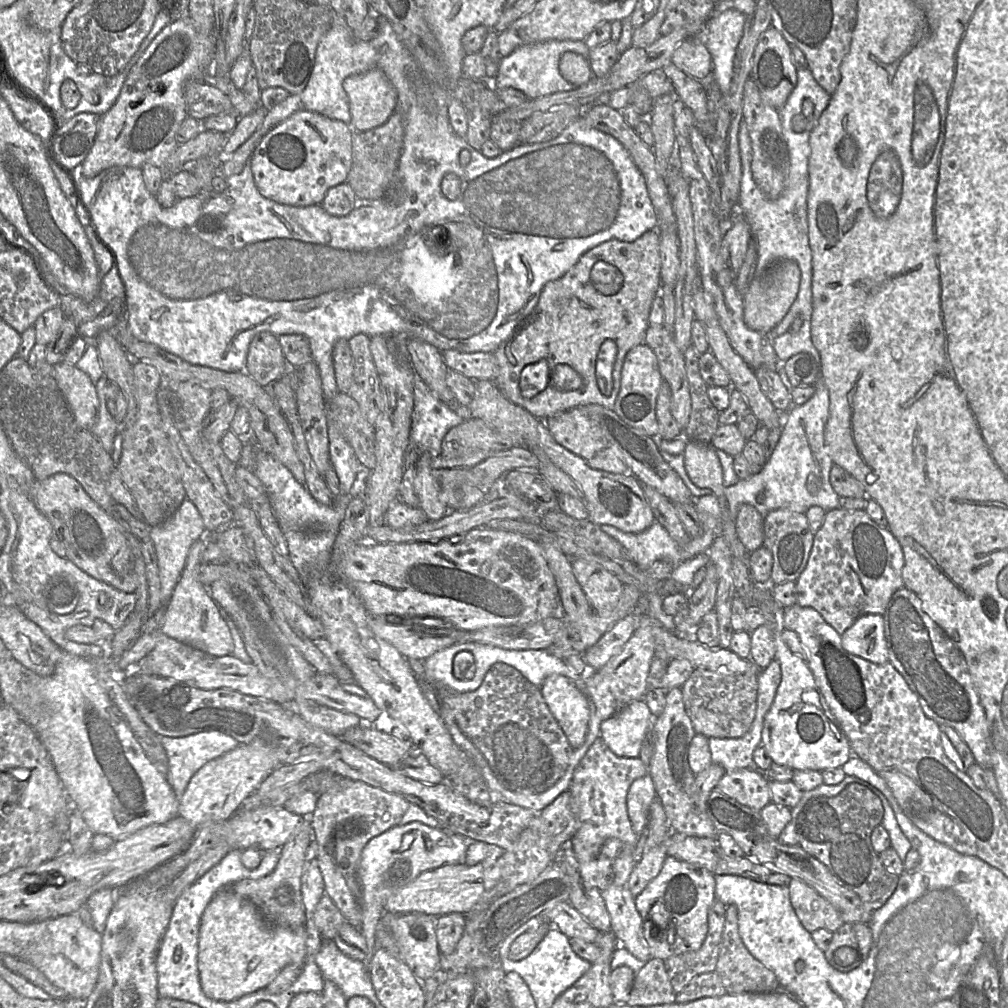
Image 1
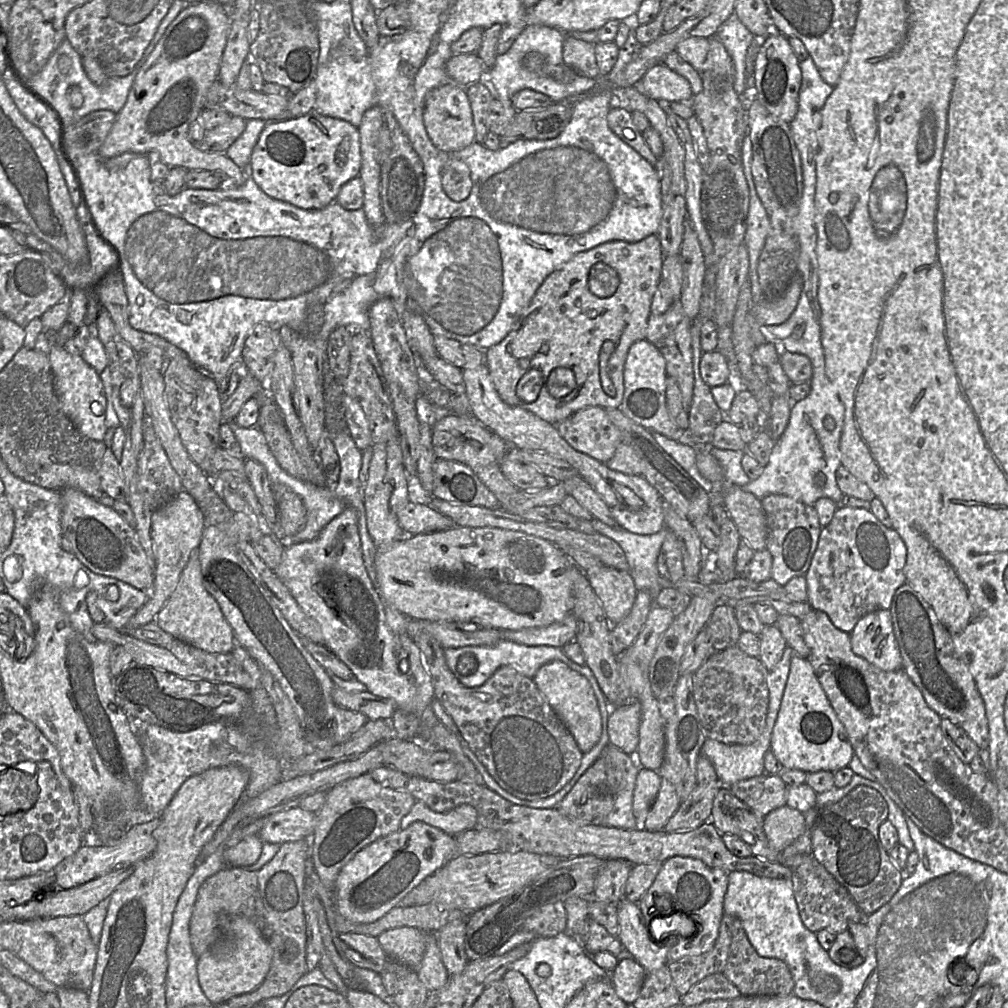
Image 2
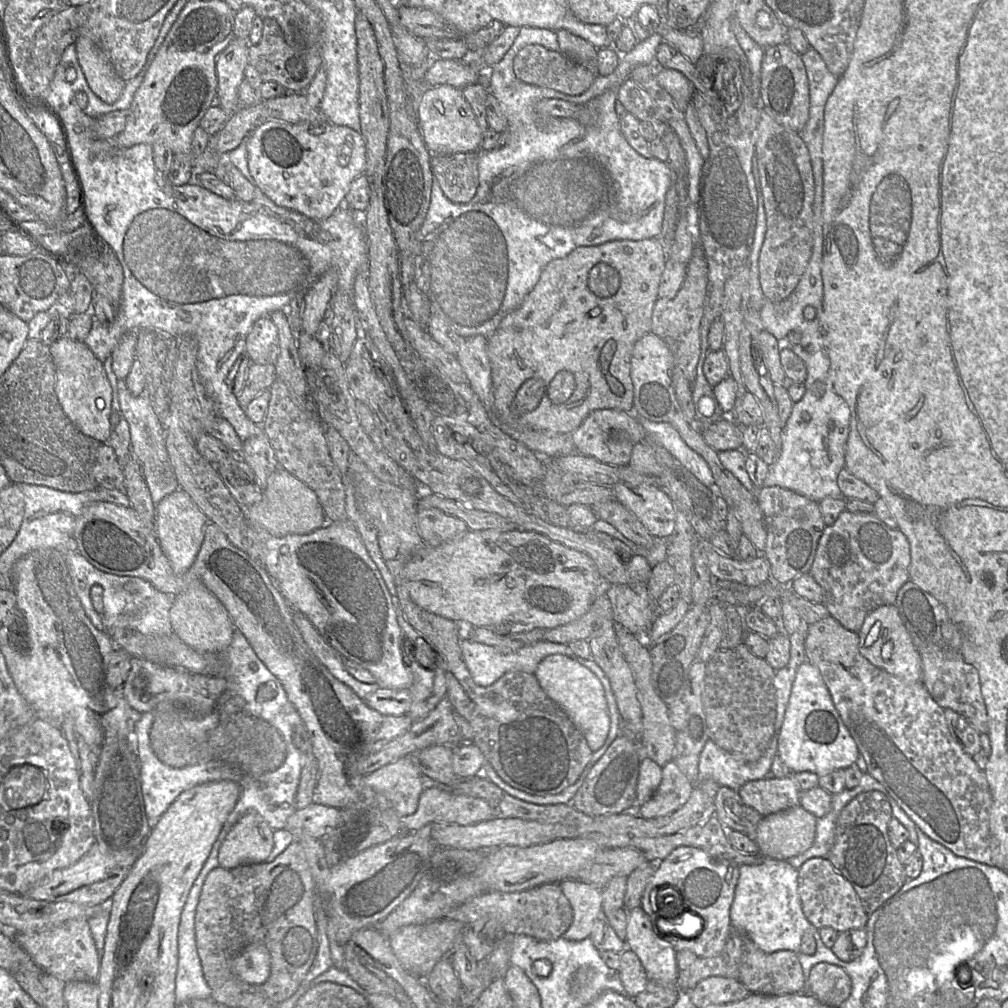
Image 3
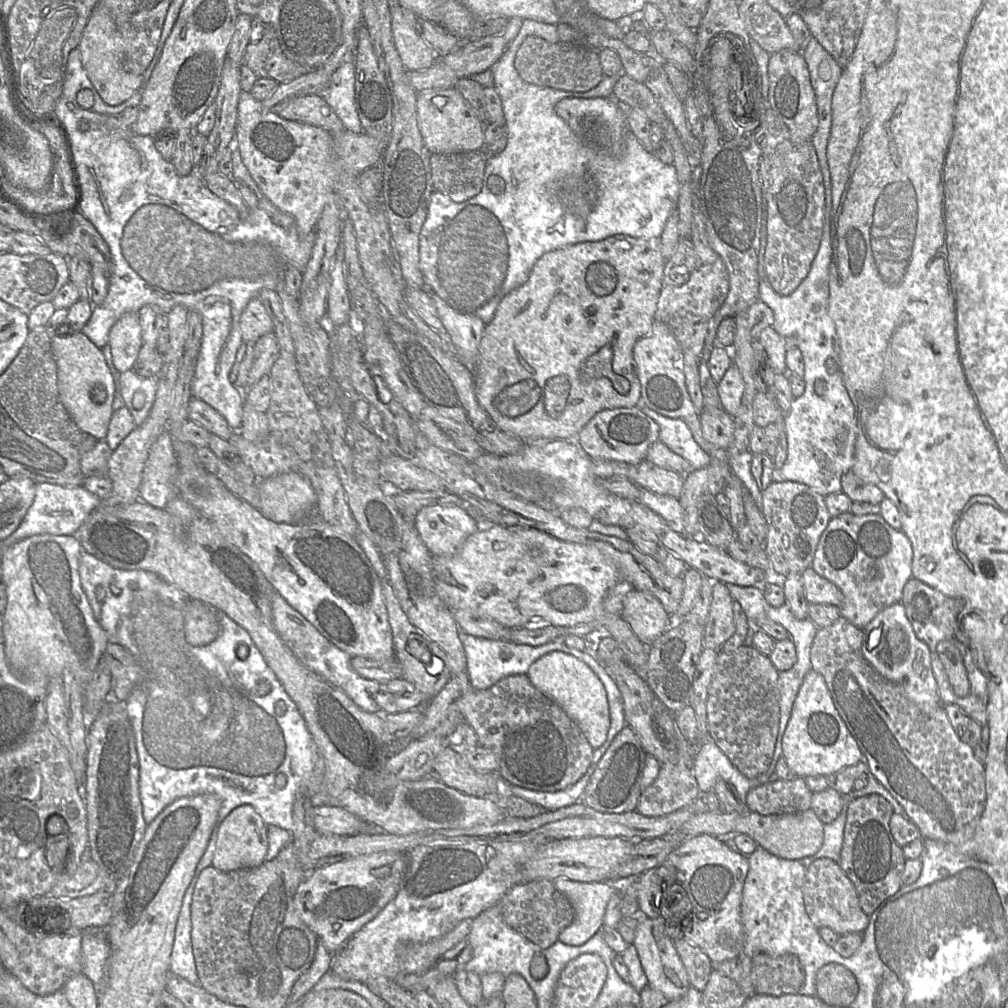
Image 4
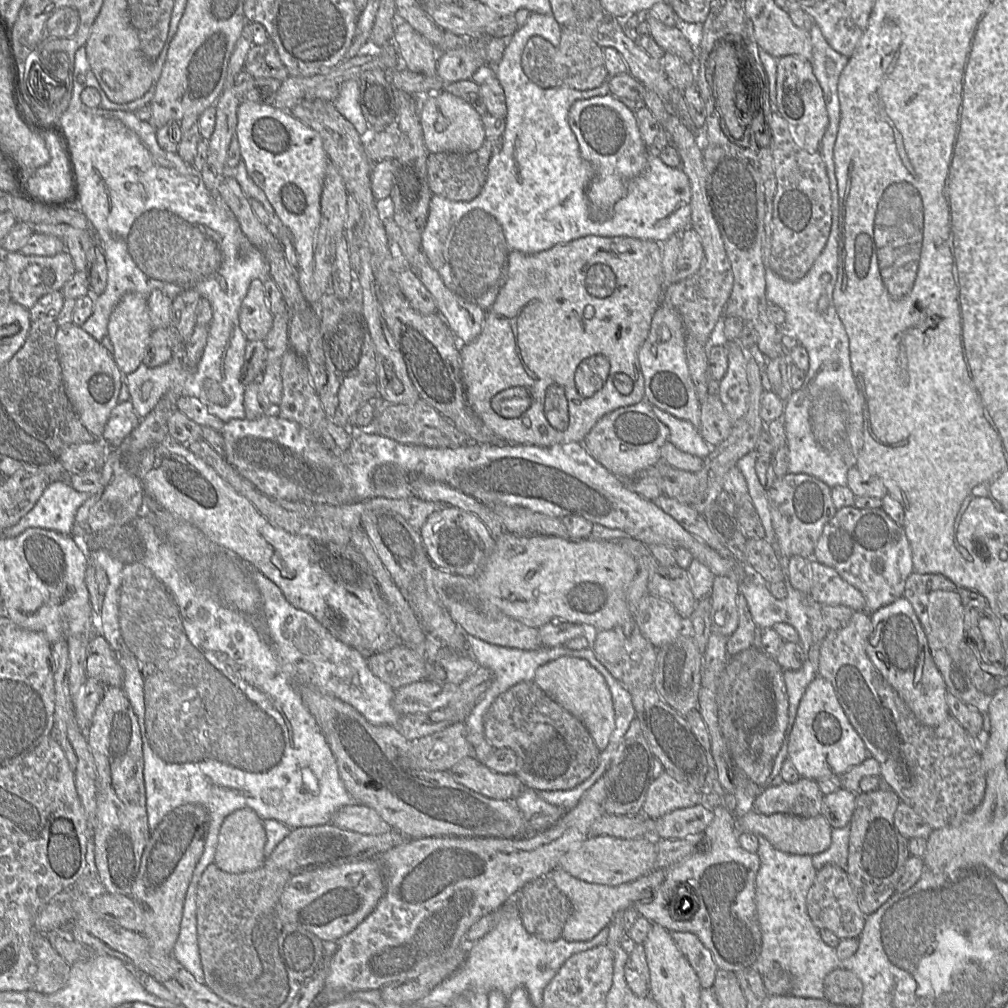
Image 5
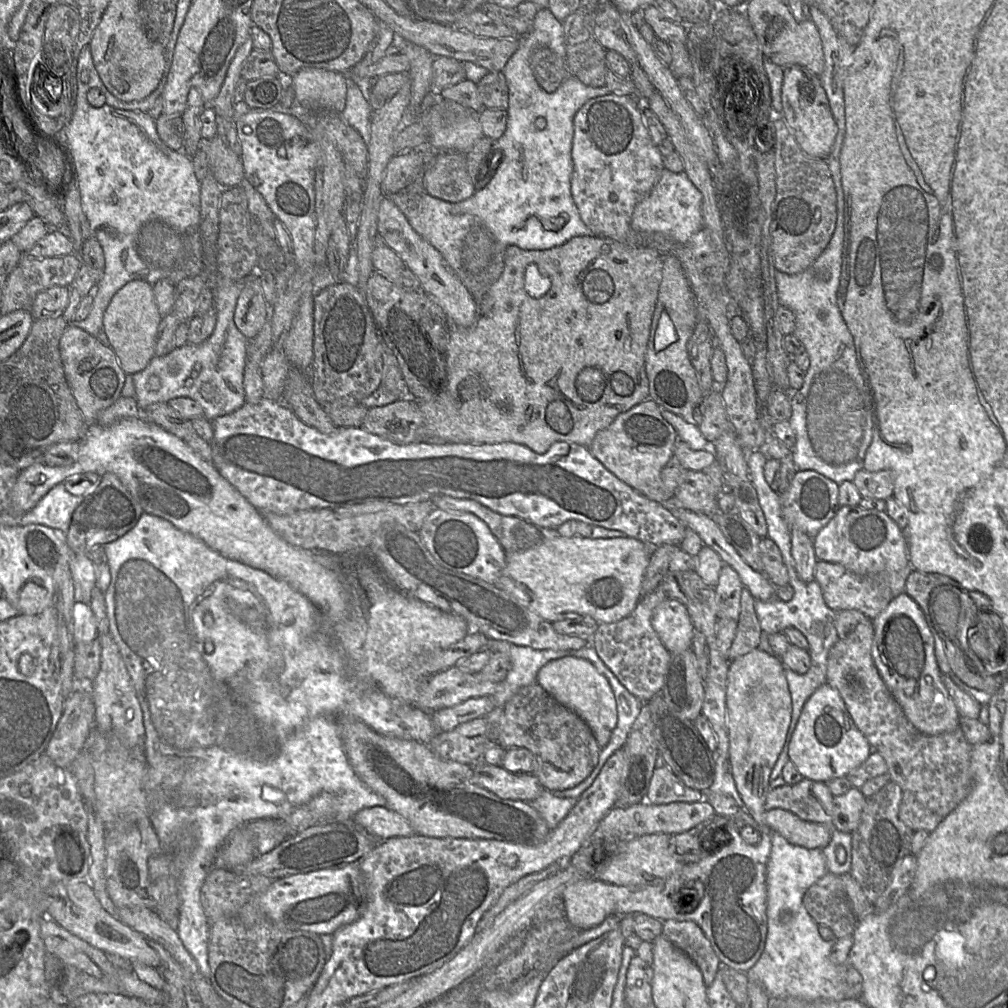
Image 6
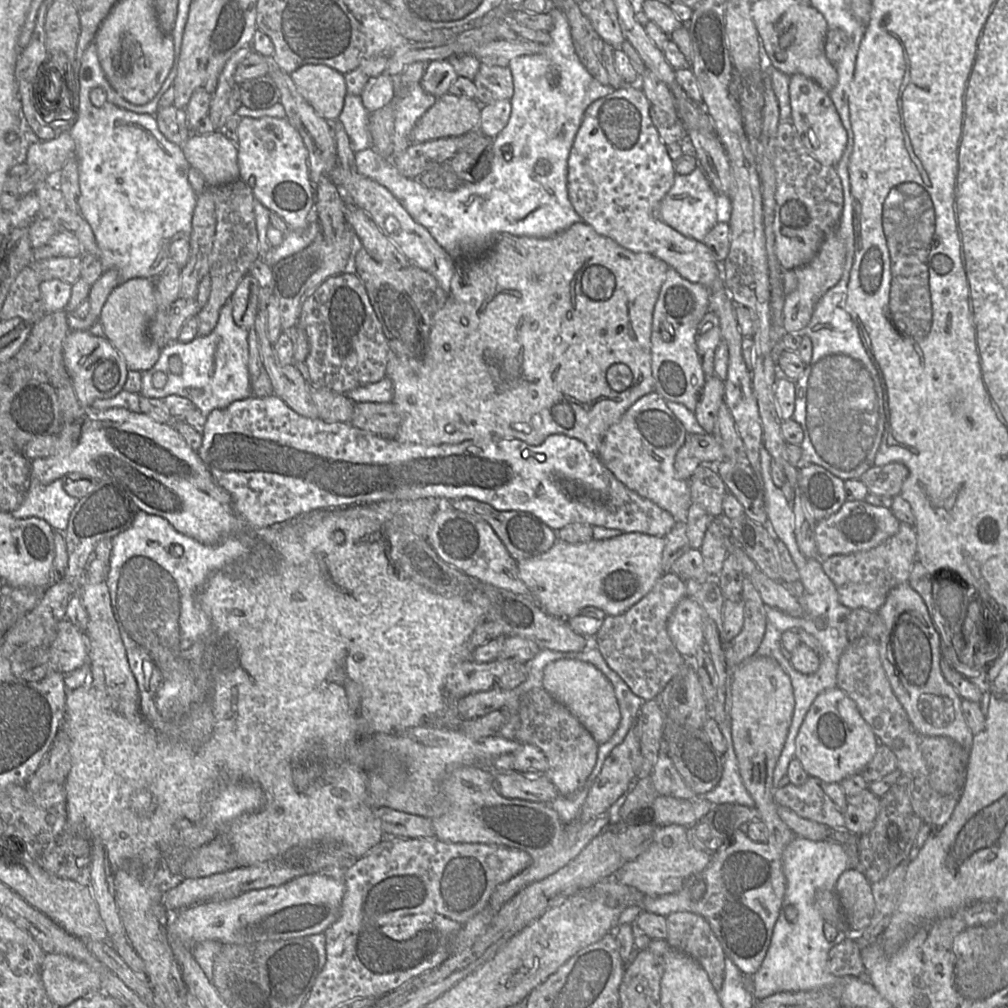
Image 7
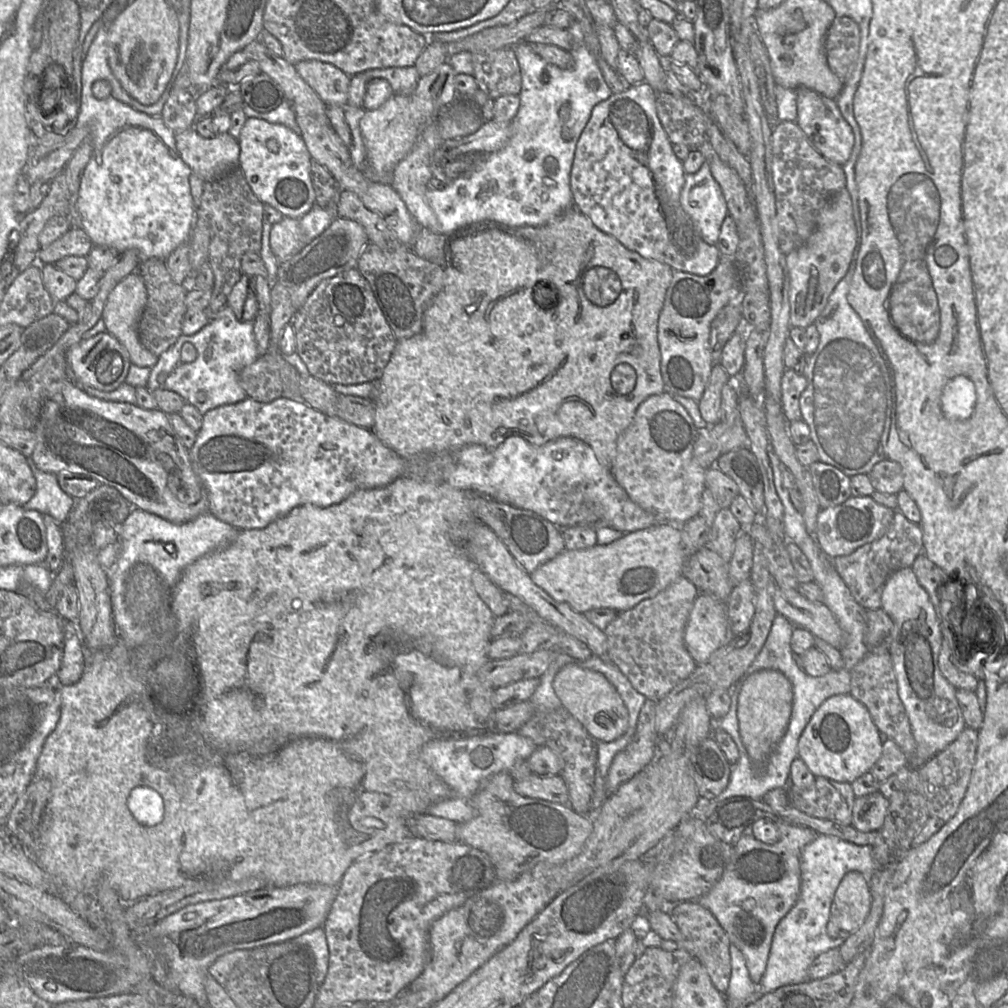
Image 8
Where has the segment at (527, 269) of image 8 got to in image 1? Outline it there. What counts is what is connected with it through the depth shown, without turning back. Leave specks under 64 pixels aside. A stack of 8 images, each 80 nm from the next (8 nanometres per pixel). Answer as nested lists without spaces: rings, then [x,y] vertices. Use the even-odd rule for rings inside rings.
[[[658,230],[648,231],[633,242],[612,239],[582,254],[563,276],[545,284],[533,310],[519,323],[511,336],[493,352],[497,362],[497,374],[494,379],[496,387],[510,402],[521,406],[543,421],[558,413],[582,405],[597,404],[604,408],[612,409],[620,390],[621,369],[624,358],[630,349],[644,343],[646,330],[649,326],[648,318],[651,305],[654,297],[661,289],[660,270],[660,236]]]

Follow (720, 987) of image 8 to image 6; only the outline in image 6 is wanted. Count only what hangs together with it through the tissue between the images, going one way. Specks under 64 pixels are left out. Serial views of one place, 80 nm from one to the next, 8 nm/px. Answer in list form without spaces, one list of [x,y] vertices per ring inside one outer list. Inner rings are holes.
[[[669,919],[663,922],[663,934],[698,966],[705,985],[710,986],[721,962],[702,929],[692,921]]]

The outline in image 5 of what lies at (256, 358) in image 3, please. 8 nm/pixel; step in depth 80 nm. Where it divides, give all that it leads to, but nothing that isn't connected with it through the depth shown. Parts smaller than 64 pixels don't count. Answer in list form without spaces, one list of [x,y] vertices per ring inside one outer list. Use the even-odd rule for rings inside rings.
[[[254,279],[239,311],[239,327],[248,342],[264,340],[273,324],[261,279]]]

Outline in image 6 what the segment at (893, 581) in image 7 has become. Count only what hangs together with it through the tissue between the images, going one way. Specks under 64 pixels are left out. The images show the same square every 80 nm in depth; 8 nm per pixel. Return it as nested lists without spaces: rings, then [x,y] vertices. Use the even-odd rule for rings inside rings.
[[[817,560],[814,580],[821,588],[825,604],[834,611],[859,610],[873,620],[895,598],[892,597],[888,577],[861,576],[847,570],[840,564]]]

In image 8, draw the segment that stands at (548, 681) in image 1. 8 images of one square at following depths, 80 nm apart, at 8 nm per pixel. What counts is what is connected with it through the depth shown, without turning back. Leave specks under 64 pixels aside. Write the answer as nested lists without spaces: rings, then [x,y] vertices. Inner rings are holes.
[[[563,666],[554,676],[553,689],[563,707],[586,729],[597,742],[610,742],[622,736],[628,728],[628,711],[614,686],[599,672],[578,667]]]

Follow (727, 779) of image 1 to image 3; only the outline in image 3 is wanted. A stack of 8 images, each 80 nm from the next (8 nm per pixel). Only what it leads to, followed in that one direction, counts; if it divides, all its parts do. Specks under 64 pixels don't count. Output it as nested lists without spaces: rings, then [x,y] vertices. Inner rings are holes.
[[[790,776],[749,781],[737,793],[745,805],[765,817],[799,806],[801,790]]]

